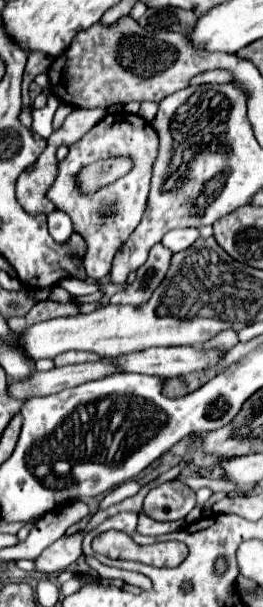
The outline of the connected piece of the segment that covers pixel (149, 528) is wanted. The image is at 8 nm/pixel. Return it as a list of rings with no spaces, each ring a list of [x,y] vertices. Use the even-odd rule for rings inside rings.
[[[139,515],[137,531],[141,535],[163,535],[163,533],[169,533],[169,531],[175,531],[175,529],[177,527],[175,527],[173,521],[171,523],[159,523],[159,521],[153,521],[153,519],[145,517],[145,515]]]

